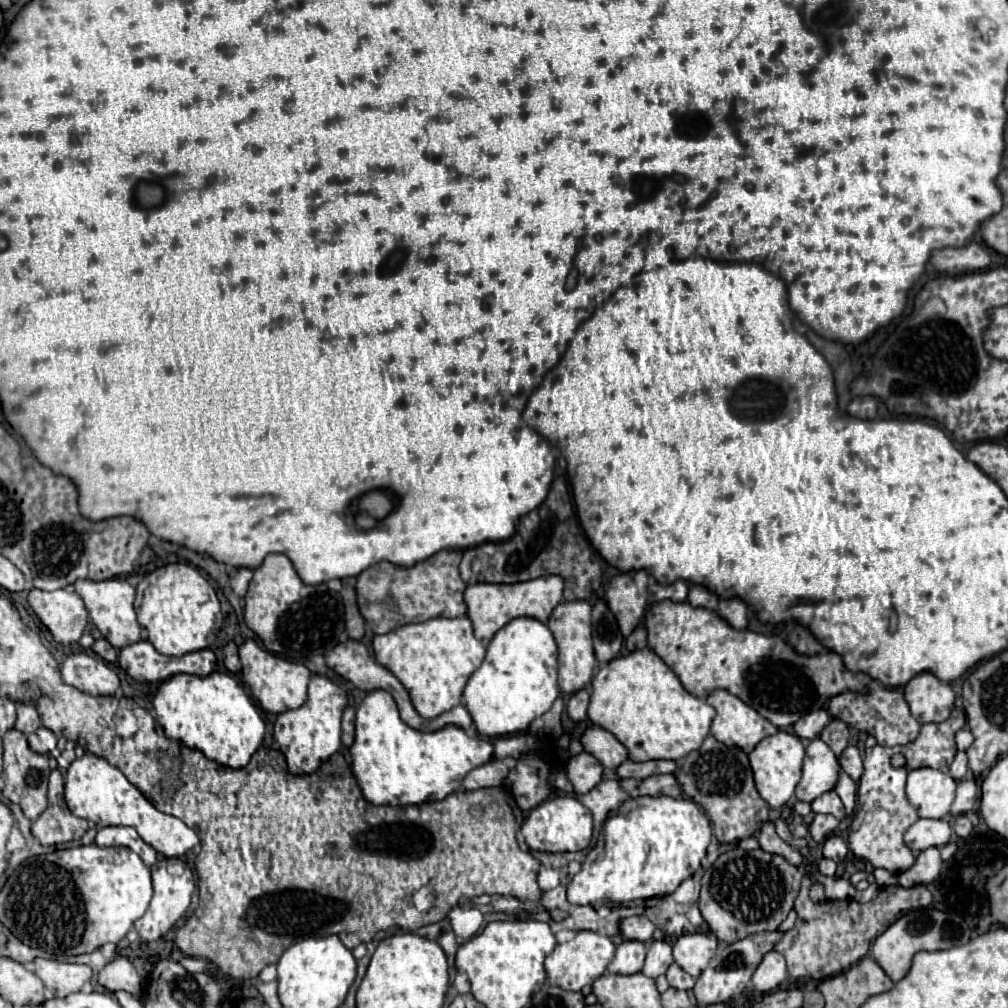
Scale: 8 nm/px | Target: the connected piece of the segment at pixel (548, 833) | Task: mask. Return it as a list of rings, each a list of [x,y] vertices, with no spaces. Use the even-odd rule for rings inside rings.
[[[562,794],[548,798],[537,805],[525,819],[521,827],[521,835],[525,845],[531,851],[547,851],[547,853],[565,853],[565,851],[583,851],[591,843],[593,835],[593,815],[591,811],[573,795]]]

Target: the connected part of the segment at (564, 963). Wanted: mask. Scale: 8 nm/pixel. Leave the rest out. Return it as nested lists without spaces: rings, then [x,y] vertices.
[[[579,931],[575,939],[557,945],[553,953],[547,955],[545,959],[547,981],[567,991],[581,991],[585,985],[591,985],[605,973],[613,955],[615,955],[615,943],[609,937],[599,935],[595,931]]]

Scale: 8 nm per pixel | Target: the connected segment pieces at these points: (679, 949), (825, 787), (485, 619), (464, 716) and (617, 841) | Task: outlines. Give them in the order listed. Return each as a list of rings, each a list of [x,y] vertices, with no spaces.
[[[693,933],[683,935],[673,945],[675,963],[681,965],[693,979],[701,975],[707,963],[717,951],[717,937],[713,933]]]
[[[819,737],[807,745],[807,755],[803,761],[803,777],[797,783],[795,797],[799,801],[811,803],[825,791],[831,791],[837,783],[839,761],[835,753]]]
[[[545,575],[539,579],[513,583],[513,585],[493,585],[493,583],[475,583],[465,589],[467,617],[473,623],[475,637],[481,641],[491,641],[491,637],[515,617],[533,617],[541,623],[549,621],[551,611],[563,601],[563,577]]]
[[[349,639],[349,641],[345,641],[345,643],[339,643],[339,647],[333,647],[333,649],[325,655],[325,663],[327,663],[327,667],[331,667],[337,675],[341,675],[345,681],[353,683],[353,685],[355,685],[357,689],[361,689],[361,691],[375,691],[375,689],[385,689],[385,691],[389,691],[389,693],[395,697],[397,705],[399,705],[401,719],[403,719],[409,727],[413,727],[413,729],[437,731],[437,729],[441,729],[441,727],[445,727],[445,725],[449,725],[449,723],[453,723],[453,725],[457,725],[457,727],[461,727],[461,729],[469,729],[471,723],[473,723],[469,711],[467,711],[463,705],[457,705],[457,707],[453,707],[451,711],[445,711],[445,713],[441,713],[441,715],[435,717],[435,719],[423,719],[423,717],[415,711],[415,707],[413,707],[413,703],[411,703],[411,699],[409,699],[409,693],[407,693],[407,689],[401,685],[401,681],[399,681],[391,671],[387,671],[383,665],[379,665],[379,663],[369,655],[367,647],[365,647],[361,641]]]
[[[661,795],[661,797],[635,797],[635,799],[627,799],[627,801],[617,809],[617,813],[605,821],[603,831],[601,831],[601,835],[599,835],[599,839],[597,839],[597,845],[587,853],[587,859],[583,861],[581,871],[579,871],[579,873],[571,879],[571,883],[567,885],[567,899],[569,899],[569,903],[573,903],[573,905],[603,905],[603,903],[627,903],[627,901],[635,901],[635,899],[663,897],[663,895],[669,895],[669,893],[671,897],[673,897],[675,891],[677,891],[677,887],[679,887],[681,883],[685,883],[687,879],[691,879],[693,885],[695,885],[695,891],[697,891],[698,901],[701,887],[700,880],[704,874],[701,859],[705,857],[712,837],[713,833],[709,819],[705,817],[705,813],[703,813],[691,799],[685,799],[685,797],[673,799],[673,797],[665,797],[665,795]]]

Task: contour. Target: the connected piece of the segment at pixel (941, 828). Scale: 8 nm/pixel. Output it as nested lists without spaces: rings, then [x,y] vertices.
[[[919,819],[905,831],[903,841],[913,853],[927,847],[943,847],[951,841],[951,827],[945,819]]]

